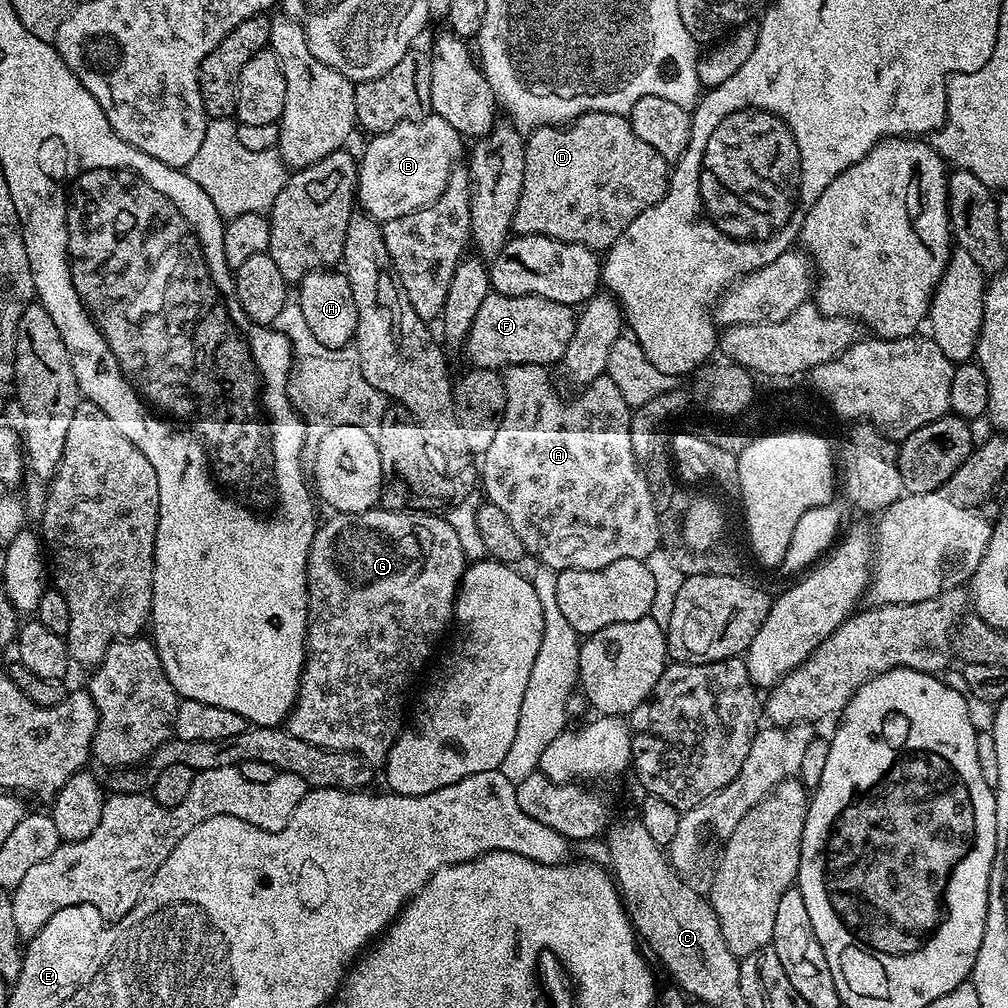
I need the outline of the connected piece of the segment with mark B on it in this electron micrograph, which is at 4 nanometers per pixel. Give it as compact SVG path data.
M435 114L428 115L424 120L411 120L405 124L399 124L398 126L394 126L388 132L381 132L373 135L369 140L372 141L365 146L364 157L361 155L358 160L358 204L359 207L363 209L365 213L367 213L367 215L371 216L372 219L377 222L393 220L394 218L402 218L402 214L410 214L414 210L418 210L419 208L427 208L428 205L433 204L438 198L438 194L442 194L442 190L450 178L450 174L452 173L454 167L454 162L456 162L452 160L458 159L460 155L461 159L466 152L466 144L462 139L460 132L458 130L454 130L454 126L450 126L450 122L446 122L446 118L442 118L441 116L437 116Z

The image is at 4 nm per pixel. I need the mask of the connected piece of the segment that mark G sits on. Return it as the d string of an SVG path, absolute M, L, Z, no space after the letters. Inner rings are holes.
M377 506L365 512L337 512L329 515L329 520L319 525L308 551L308 638L304 657L304 672L300 676L300 689L296 695L296 703L288 713L286 730L294 738L302 738L302 742L310 742L319 748L329 748L339 752L352 752L364 759L369 766L383 765L388 758L393 742L400 735L400 687L404 684L404 675L408 668L420 668L424 664L424 648L432 644L454 620L456 590L461 576L464 575L464 544L452 524L447 524L440 516L431 516L427 511L418 510L420 520L404 520L416 518L416 510L394 510Z

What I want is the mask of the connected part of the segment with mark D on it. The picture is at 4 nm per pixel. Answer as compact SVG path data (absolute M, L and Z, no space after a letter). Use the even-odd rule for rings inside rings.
M588 112L571 124L534 128L527 133L524 146L526 170L522 198L514 210L512 231L517 236L546 235L564 243L580 243L587 249L607 250L646 210L653 208L668 189L670 164L654 146L638 138L627 115Z

